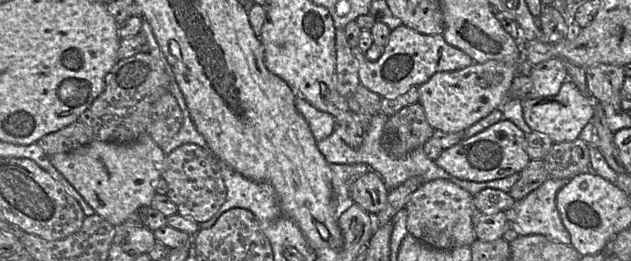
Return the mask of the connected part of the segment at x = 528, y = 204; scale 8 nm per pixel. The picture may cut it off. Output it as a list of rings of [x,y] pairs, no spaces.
[[[548,178],[540,187],[517,202],[510,218],[519,236],[542,235],[565,245],[571,245],[556,207],[558,192],[570,179]]]

